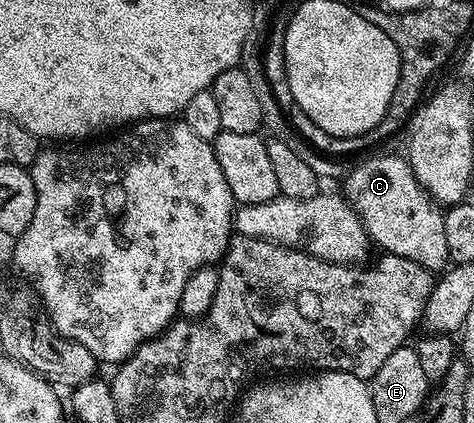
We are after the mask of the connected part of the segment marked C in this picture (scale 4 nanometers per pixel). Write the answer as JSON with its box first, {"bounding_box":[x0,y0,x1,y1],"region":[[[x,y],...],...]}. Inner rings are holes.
{"bounding_box":[342,156,449,274],"region":[[[372,156],[364,160],[344,180],[342,195],[351,203],[352,209],[358,214],[362,226],[368,231],[368,239],[385,253],[398,258],[410,258],[410,262],[418,262],[426,271],[436,274],[449,267],[448,247],[446,246],[446,226],[444,212],[428,195],[428,191],[418,182],[414,170],[408,165],[407,159],[400,156]]]}

